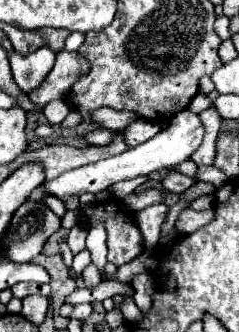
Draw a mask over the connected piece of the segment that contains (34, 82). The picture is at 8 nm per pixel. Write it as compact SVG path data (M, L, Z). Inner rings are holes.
M47 45L39 47L37 51L25 55L27 57L27 73L25 77L17 77L17 85L25 91L31 93L33 89L37 89L41 85L41 81L47 77L47 73L53 69L55 63L55 51L49 49ZM27 79L27 81L25 81Z

